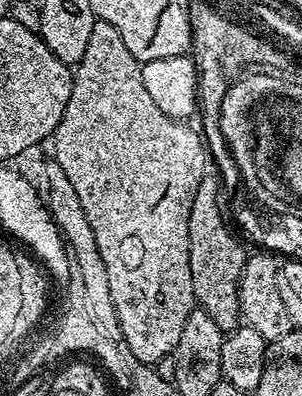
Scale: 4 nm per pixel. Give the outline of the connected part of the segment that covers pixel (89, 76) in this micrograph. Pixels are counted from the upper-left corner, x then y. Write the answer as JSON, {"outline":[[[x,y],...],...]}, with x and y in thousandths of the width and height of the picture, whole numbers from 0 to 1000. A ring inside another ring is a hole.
{"outline":[[[341,48],[311,53],[291,114],[278,124],[278,144],[265,144],[242,182],[238,245],[225,245],[212,295],[199,295],[199,316],[172,343],[172,364],[179,361],[172,399],[199,417],[199,427],[212,427],[225,460],[252,475],[265,520],[278,525],[278,540],[291,548],[291,568],[305,568],[305,588],[318,593],[318,629],[331,634],[331,649],[344,654],[344,679],[358,684],[358,730],[404,833],[404,864],[424,871],[437,902],[450,902],[470,917],[510,922],[546,894],[576,894],[596,861],[596,838],[609,833],[609,811],[623,811],[623,790],[649,780],[636,730],[636,679],[623,669],[623,538],[636,538],[636,508],[649,497],[662,457],[689,439],[682,364],[646,323],[639,331],[636,323],[616,321],[629,316],[613,308],[556,295],[517,265],[517,255],[503,255],[503,242],[490,237],[490,222],[477,215],[470,162],[450,144],[437,144],[437,134],[424,134],[424,114],[411,114],[411,93],[397,93],[397,78]]]}

